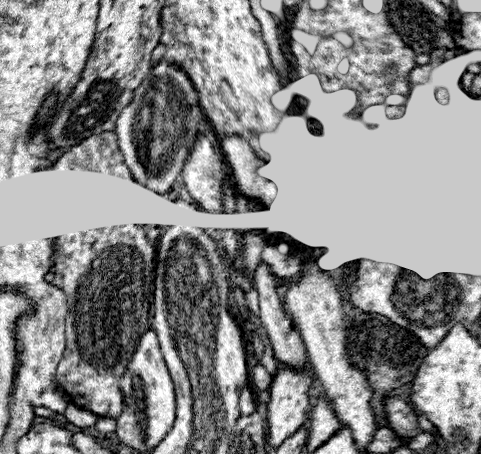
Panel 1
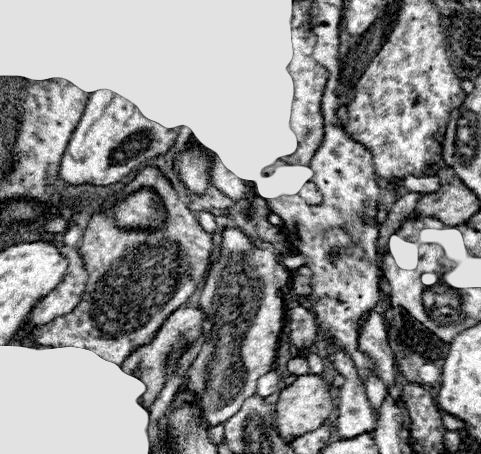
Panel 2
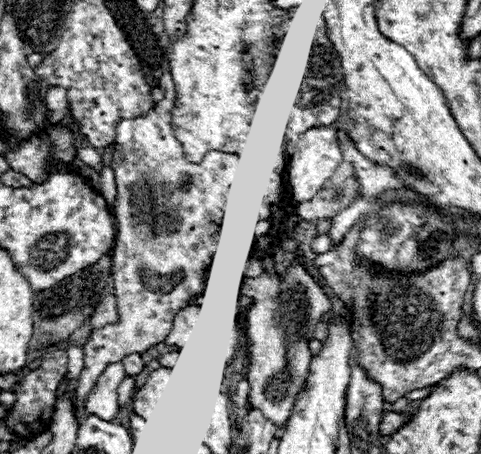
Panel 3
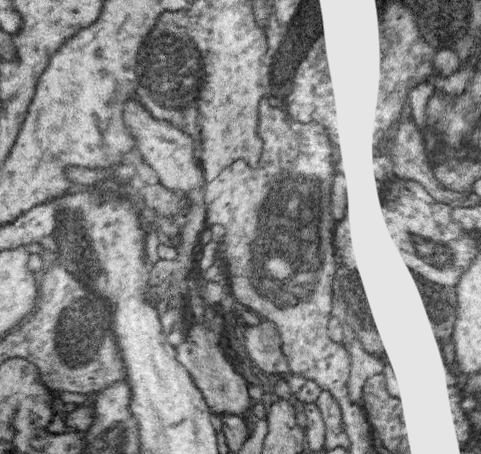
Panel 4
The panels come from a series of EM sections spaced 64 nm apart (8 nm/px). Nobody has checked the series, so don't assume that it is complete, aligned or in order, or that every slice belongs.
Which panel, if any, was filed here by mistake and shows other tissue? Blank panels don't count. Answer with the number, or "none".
none

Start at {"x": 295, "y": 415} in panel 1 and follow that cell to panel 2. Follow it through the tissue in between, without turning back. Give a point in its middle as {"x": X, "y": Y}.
{"x": 303, "y": 405}

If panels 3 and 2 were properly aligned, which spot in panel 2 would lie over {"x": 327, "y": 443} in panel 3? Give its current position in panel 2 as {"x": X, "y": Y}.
{"x": 167, "y": 433}

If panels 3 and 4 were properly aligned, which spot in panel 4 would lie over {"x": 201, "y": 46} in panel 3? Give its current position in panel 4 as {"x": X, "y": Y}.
{"x": 241, "y": 58}

